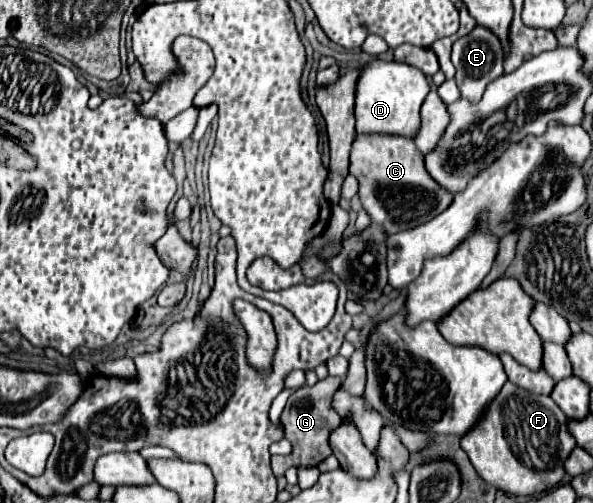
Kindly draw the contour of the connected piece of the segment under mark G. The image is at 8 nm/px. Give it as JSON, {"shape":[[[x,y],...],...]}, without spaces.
{"shape":[[[325,377],[321,381],[317,381],[313,387],[303,385],[295,395],[289,397],[283,413],[281,413],[281,423],[285,427],[285,437],[291,441],[293,451],[287,457],[273,457],[273,473],[277,477],[285,475],[285,471],[289,467],[315,467],[319,465],[323,459],[327,459],[331,455],[331,447],[329,447],[329,433],[341,425],[341,417],[337,415],[337,411],[333,411],[331,407],[331,397],[337,391],[337,387],[341,385],[339,377]]]}

